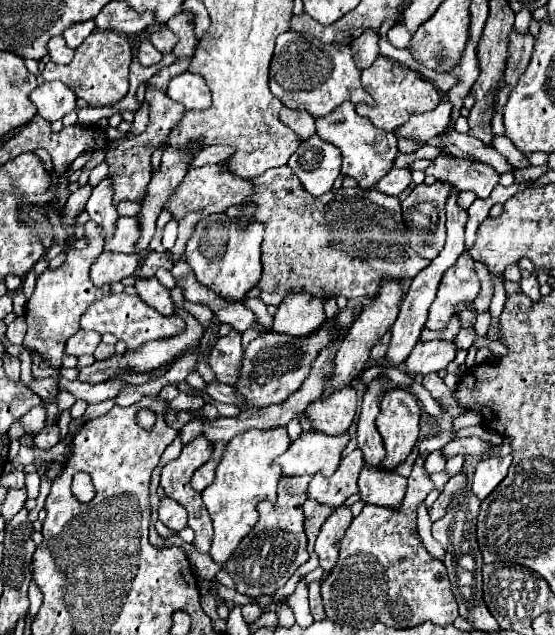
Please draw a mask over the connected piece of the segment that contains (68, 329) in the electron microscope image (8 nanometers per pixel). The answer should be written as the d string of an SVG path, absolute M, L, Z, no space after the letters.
M89 220L85 224L85 240L87 240L87 248L83 250L67 250L67 260L59 270L47 270L45 274L39 276L37 286L33 296L27 302L25 320L27 320L27 332L23 340L23 347L28 351L36 351L43 356L49 358L51 366L59 368L61 366L61 356L63 356L63 346L65 340L69 336L73 336L75 332L81 330L79 326L79 318L83 316L83 312L99 298L109 296L109 286L93 286L93 282L89 280L89 266L95 262L95 258L103 252L103 242L105 236L103 232L99 232L99 226Z

